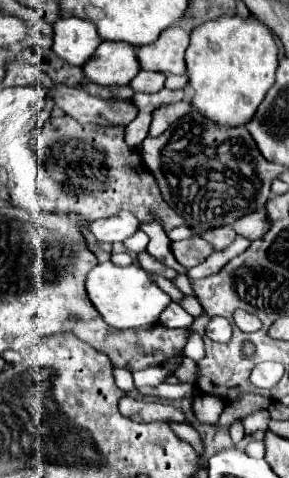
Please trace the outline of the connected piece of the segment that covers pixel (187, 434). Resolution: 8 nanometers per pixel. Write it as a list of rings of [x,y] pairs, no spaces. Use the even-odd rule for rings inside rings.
[[[167,421],[167,425],[175,431],[175,435],[179,435],[183,441],[187,441],[187,443],[191,443],[193,445],[193,449],[197,451],[197,455],[201,457],[201,443],[199,443],[199,435],[197,435],[197,431],[189,425],[189,423],[173,423],[173,421]]]

